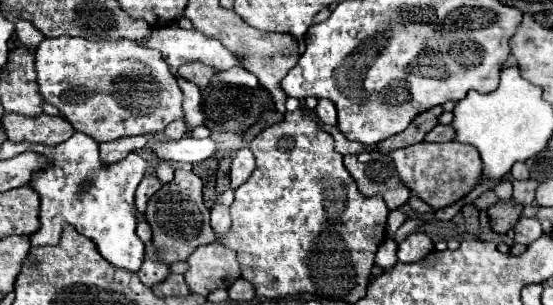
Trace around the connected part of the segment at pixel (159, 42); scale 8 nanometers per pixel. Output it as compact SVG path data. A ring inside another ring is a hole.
M158 27L142 41L142 45L160 51L162 59L172 65L172 69L178 69L186 61L202 61L216 71L240 65L236 55L222 47L218 39L206 37L196 29L186 31L180 27Z

